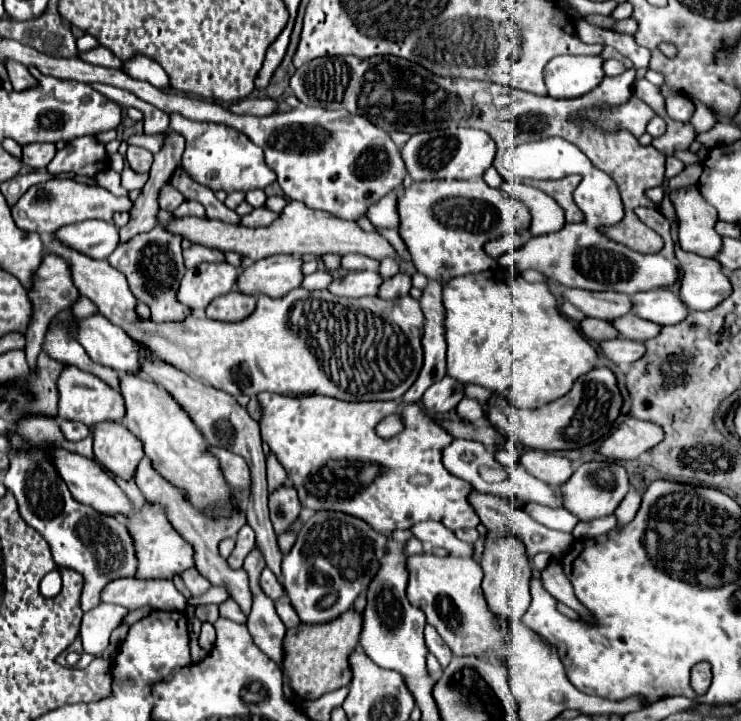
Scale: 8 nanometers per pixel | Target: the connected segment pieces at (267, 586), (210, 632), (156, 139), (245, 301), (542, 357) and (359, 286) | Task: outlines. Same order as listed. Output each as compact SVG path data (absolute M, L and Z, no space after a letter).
M265 568L265 570L261 572L261 576L259 576L259 586L261 586L261 590L263 590L271 600L281 598L283 592L285 592L283 586L277 582L275 574L273 574L269 568Z
M203 622L199 636L199 645L207 653L213 648L216 639L216 631L214 626L209 622Z
M141 134L141 136L131 136L131 138L127 140L127 144L135 144L135 146L147 148L147 150L151 150L153 154L157 154L157 152L163 148L165 136L167 136L167 134L153 134L153 136Z
M233 290L225 296L215 298L207 306L207 318L227 320L227 322L241 320L241 318L249 316L255 310L255 300L257 300L255 296L243 296L243 292Z
M485 270L479 274L467 274L467 276L457 276L451 282L447 282L447 286L443 288L443 306L445 306L445 342L447 342L447 376L457 378L465 384L477 384L483 388L489 388L491 392L505 396L509 400L509 404L517 406L517 408L537 408L543 406L547 402L553 402L561 396L565 396L569 392L569 388L573 388L573 380L577 380L577 376L583 376L585 372L591 372L597 362L599 362L599 354L595 350L595 346L581 334L581 330L557 310L557 298L549 292L547 284L531 284L525 282L517 272L507 272L507 270Z
M361 270L361 272L347 272L341 278L335 278L329 286L329 292L337 296L347 298L361 298L361 296L373 296L377 294L377 288L381 286L383 278L379 272L373 270Z

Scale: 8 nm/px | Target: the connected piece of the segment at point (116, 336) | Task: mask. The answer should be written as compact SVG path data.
M99 312L77 322L77 342L91 360L103 366L121 372L141 372L137 344Z

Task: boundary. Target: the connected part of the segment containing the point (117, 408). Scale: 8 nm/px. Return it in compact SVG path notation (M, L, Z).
M65 366L59 380L59 416L63 420L79 420L87 426L93 426L99 420L123 420L125 416L125 404L119 390L109 388L101 378L79 370L77 366Z

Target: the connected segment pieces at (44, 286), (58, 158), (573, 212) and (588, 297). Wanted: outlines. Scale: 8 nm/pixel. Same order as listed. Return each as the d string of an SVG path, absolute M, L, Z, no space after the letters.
M49 252L43 256L41 268L37 268L37 276L33 276L33 280L35 280L33 288L27 290L27 296L29 296L31 304L33 304L33 322L25 330L25 338L27 338L25 354L27 354L27 362L29 362L31 370L35 370L35 360L37 360L39 352L41 352L41 344L45 340L47 324L53 320L53 316L57 312L61 312L63 308L69 308L79 298L79 292L73 286L73 280L69 278L69 266L67 266L67 262L63 258L59 258L59 256L51 256Z
M81 136L65 144L47 166L47 170L53 174L73 172L81 176L97 176L107 168L109 156L105 152L105 144L101 144L95 136Z
M567 176L557 182L535 182L533 188L539 188L547 196L551 196L567 214L567 222L581 222L583 214L573 202L573 190L581 182L581 176Z
M569 290L563 294L565 300L573 302L591 318L615 320L617 316L625 316L631 312L631 298L621 292L587 292L587 290Z

